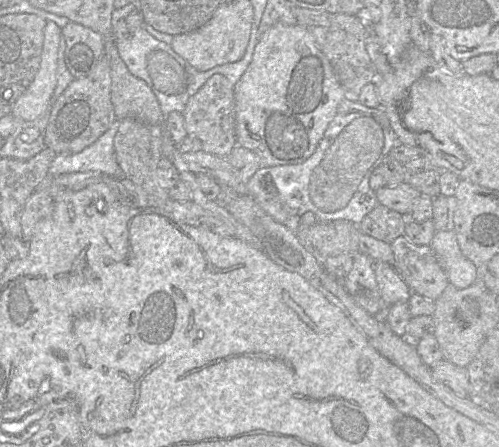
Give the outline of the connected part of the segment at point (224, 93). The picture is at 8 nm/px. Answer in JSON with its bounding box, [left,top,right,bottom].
[184,74,237,157]

